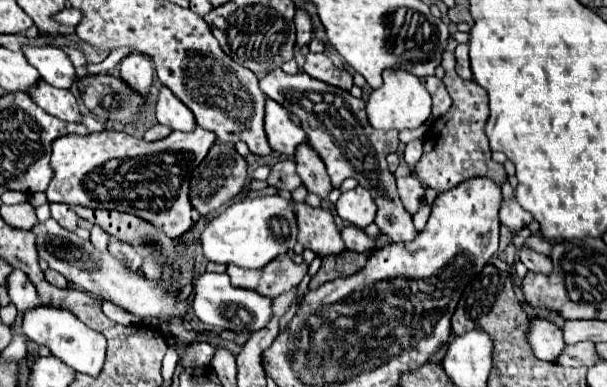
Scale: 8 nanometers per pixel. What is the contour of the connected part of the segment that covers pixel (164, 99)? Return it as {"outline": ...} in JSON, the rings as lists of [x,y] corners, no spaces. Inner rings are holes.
{"outline":[[[168,88],[160,90],[156,104],[156,118],[160,124],[168,126],[174,132],[192,132],[198,126],[192,110],[188,110]]]}

